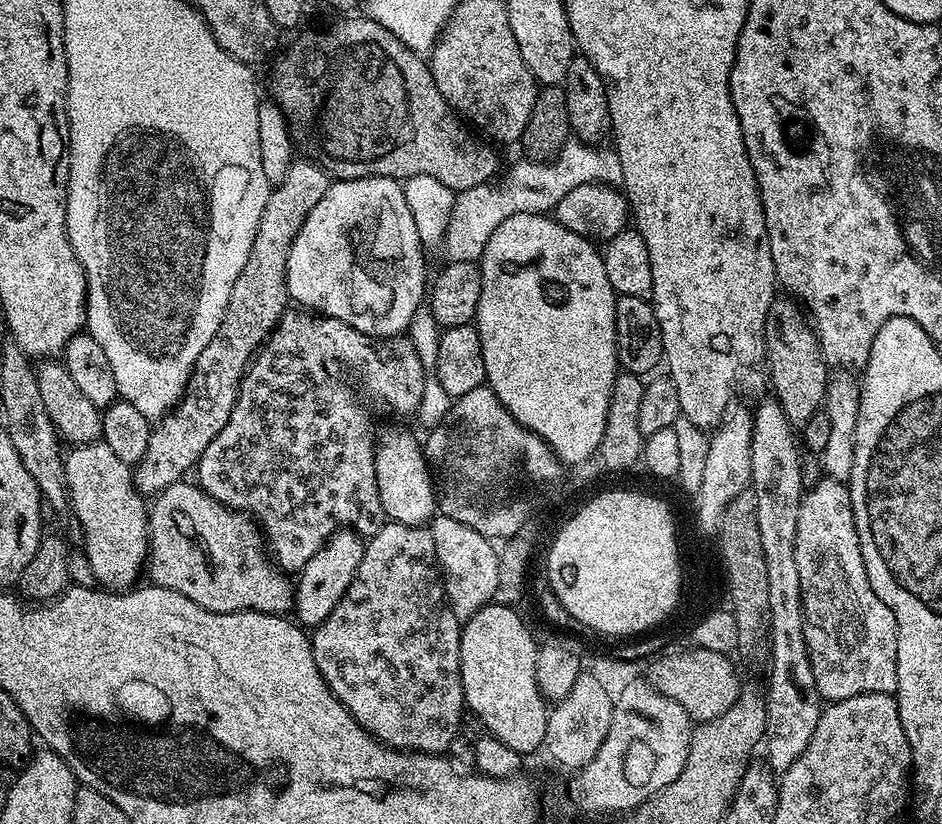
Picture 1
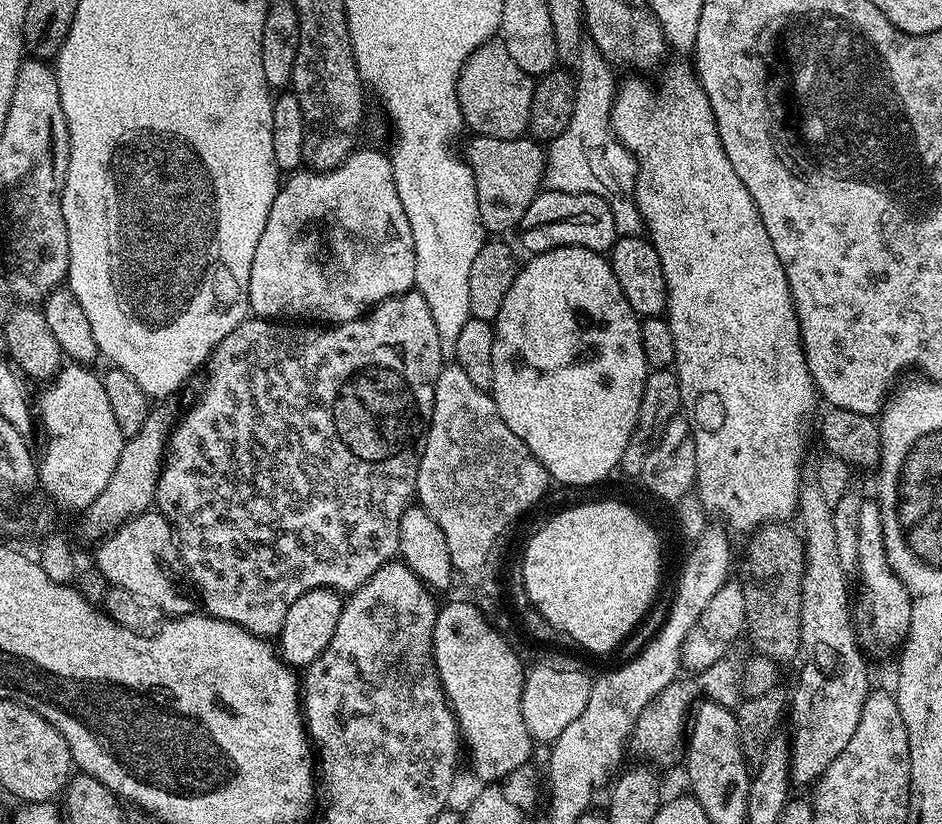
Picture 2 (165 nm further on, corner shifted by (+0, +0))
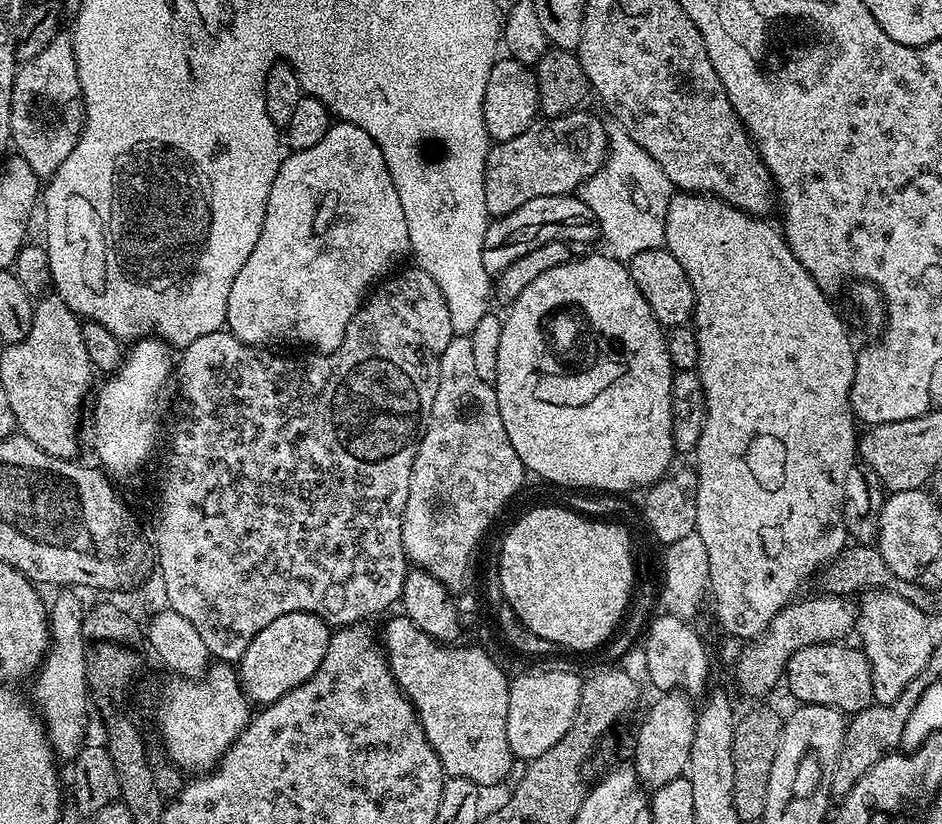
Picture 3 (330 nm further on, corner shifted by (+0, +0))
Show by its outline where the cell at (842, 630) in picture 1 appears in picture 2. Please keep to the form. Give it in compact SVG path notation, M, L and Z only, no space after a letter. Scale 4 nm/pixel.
M865 499L862 514L858 517L858 577L864 583L864 621L859 621L858 636L863 647L899 649L908 639L912 596L906 586L894 574L886 558L886 546L882 538L880 505L875 499Z

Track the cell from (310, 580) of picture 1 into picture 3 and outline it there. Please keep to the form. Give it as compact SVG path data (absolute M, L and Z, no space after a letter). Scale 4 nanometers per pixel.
M309 612L282 614L270 626L258 630L254 642L246 646L246 654L238 662L238 675L249 701L257 700L257 705L267 706L309 680L326 654L329 635L327 622Z

